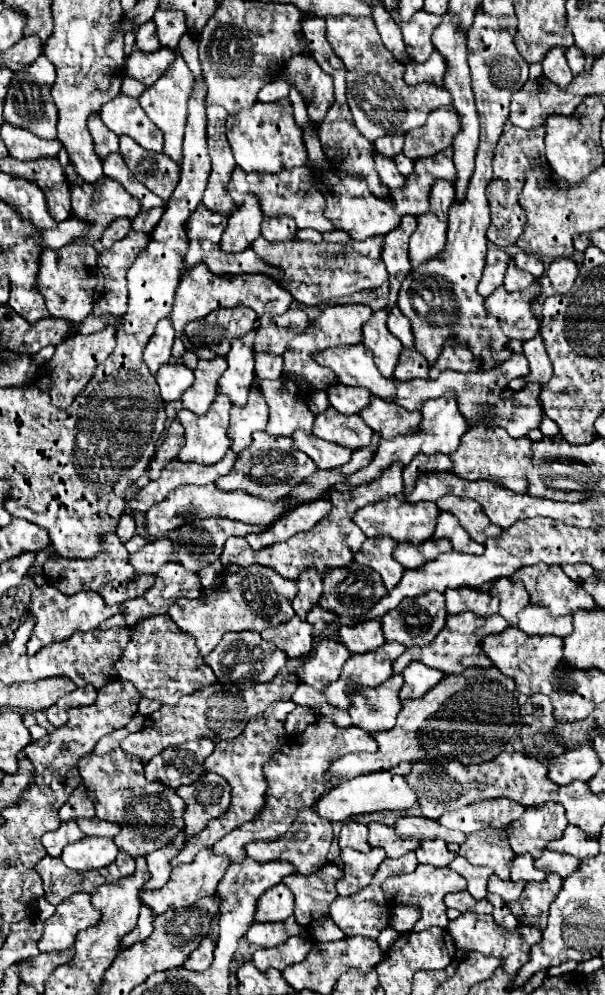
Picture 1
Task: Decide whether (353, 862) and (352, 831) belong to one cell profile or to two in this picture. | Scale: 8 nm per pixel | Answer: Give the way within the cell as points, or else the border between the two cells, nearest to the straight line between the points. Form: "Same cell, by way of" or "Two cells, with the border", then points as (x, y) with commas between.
Two cells, with the border (341, 850), (350, 848), (354, 849), (354, 851), (361, 851), (367, 853), (368, 851), (371, 851), (373, 848)

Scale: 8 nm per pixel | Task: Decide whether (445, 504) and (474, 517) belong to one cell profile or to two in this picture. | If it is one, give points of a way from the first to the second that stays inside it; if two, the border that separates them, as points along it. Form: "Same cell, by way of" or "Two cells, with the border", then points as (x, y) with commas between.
Same cell, by way of (469, 511), (473, 517)

